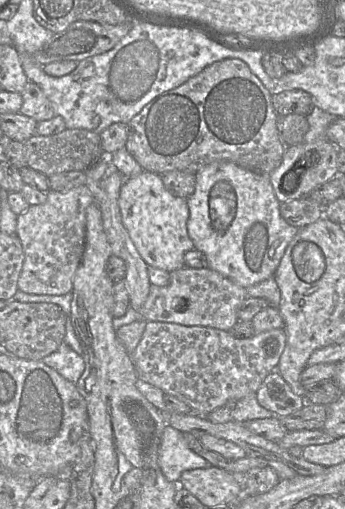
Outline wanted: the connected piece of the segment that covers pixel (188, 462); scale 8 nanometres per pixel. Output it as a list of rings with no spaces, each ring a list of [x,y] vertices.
[[[170,425],[165,427],[162,434],[158,464],[165,478],[174,483],[179,482],[186,470],[211,467],[206,459],[189,448],[183,432]]]

